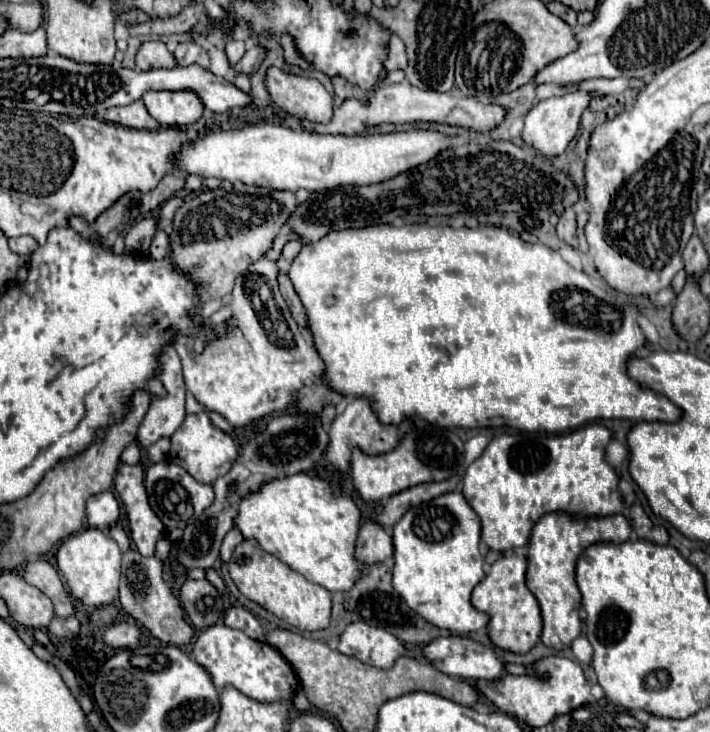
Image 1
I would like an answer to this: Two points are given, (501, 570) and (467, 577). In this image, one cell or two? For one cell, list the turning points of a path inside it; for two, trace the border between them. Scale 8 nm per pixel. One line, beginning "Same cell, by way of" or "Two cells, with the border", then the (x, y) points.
Two cells, with the border (487, 569), (484, 579), (476, 585), (471, 594), (472, 605), (478, 611), (486, 613), (489, 617), (487, 628)

